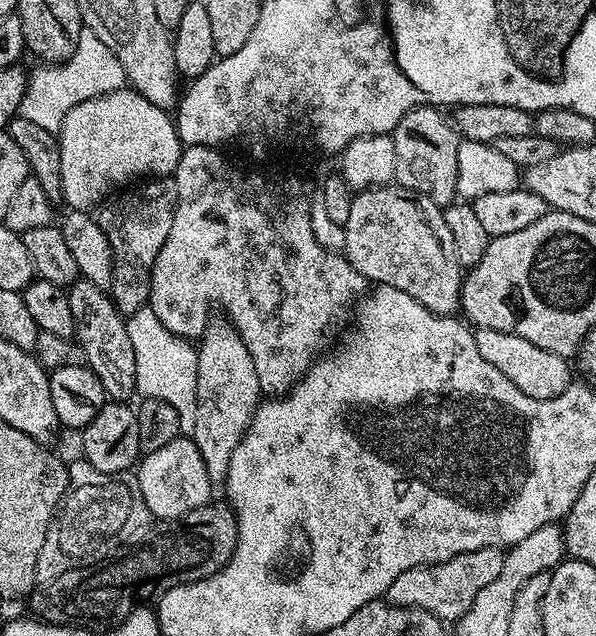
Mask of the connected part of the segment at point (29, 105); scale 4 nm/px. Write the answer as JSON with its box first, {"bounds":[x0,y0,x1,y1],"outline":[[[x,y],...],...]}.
{"bounds":[18,29,125,132],"outline":[[[81,29],[78,36],[78,48],[64,62],[40,64],[36,71],[28,74],[28,86],[22,96],[22,104],[18,114],[53,132],[59,131],[62,120],[66,120],[66,112],[74,108],[74,104],[82,104],[91,98],[109,94],[125,85],[124,69],[118,64],[118,56],[106,48],[106,44],[96,41],[94,32]]]}

